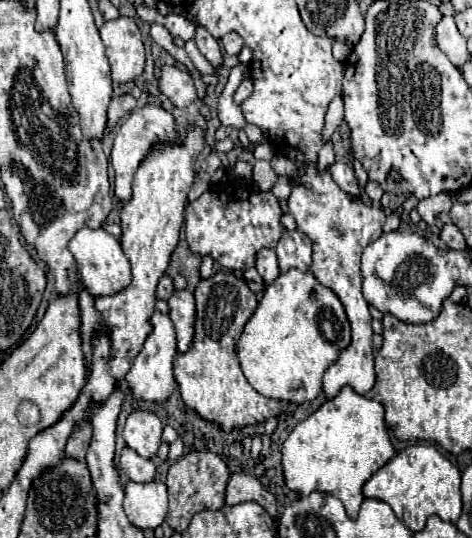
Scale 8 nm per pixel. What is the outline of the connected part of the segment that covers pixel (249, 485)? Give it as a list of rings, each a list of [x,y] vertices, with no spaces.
[[[233,473],[229,483],[227,483],[227,491],[225,491],[225,503],[227,505],[237,505],[243,501],[255,501],[259,503],[269,515],[277,517],[277,503],[275,497],[263,489],[263,485],[245,473]]]

